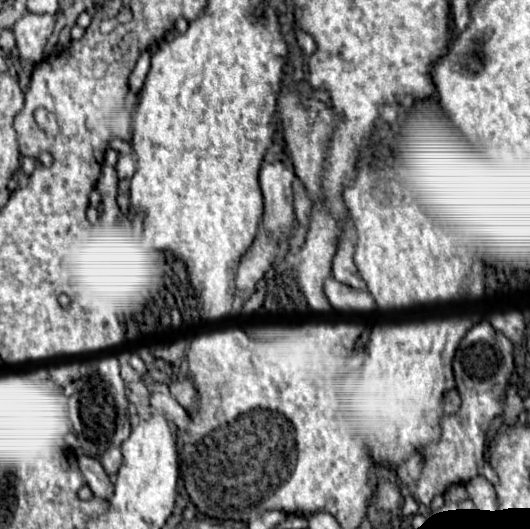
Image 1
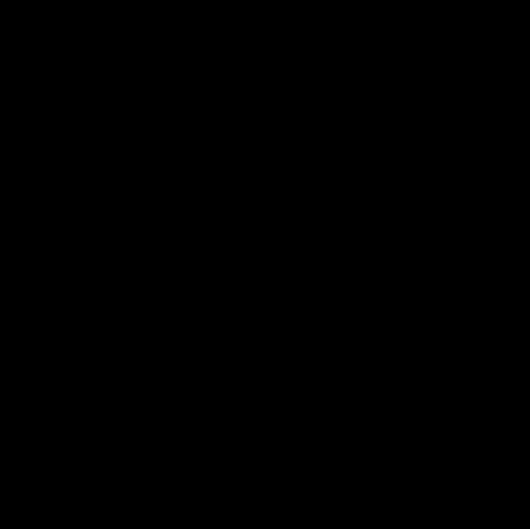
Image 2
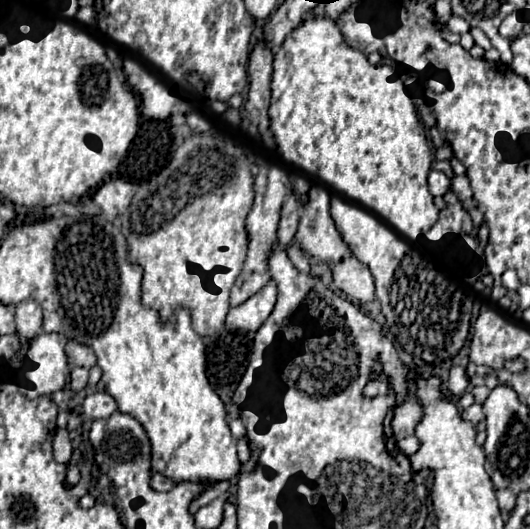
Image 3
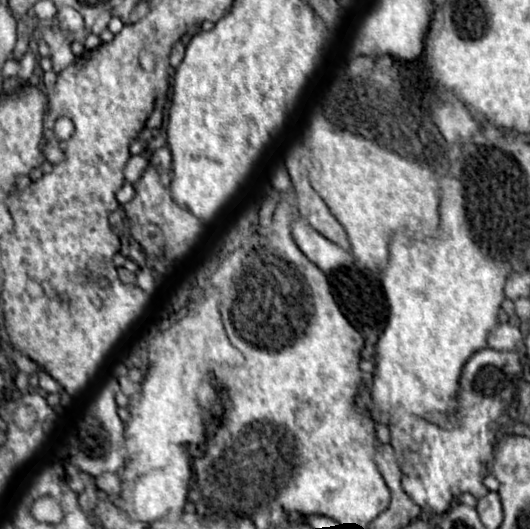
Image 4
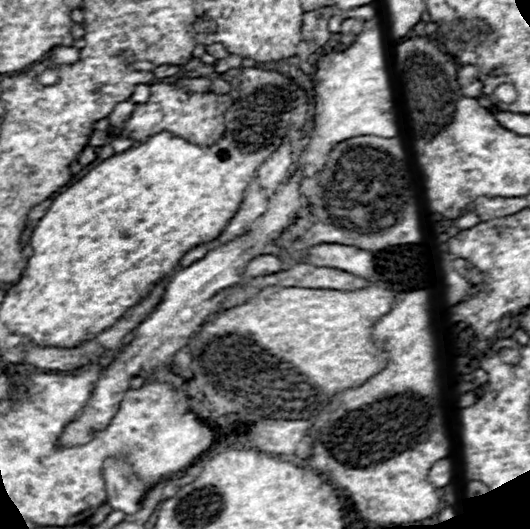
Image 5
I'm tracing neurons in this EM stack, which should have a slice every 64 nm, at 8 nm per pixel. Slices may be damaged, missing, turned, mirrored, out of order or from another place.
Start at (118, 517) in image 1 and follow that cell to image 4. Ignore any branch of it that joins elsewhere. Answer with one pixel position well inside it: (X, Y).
(166, 419)

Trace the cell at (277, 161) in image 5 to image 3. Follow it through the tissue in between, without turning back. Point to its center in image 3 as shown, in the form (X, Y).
(350, 277)

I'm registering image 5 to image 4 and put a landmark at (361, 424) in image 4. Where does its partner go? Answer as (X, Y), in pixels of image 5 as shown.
(450, 207)

